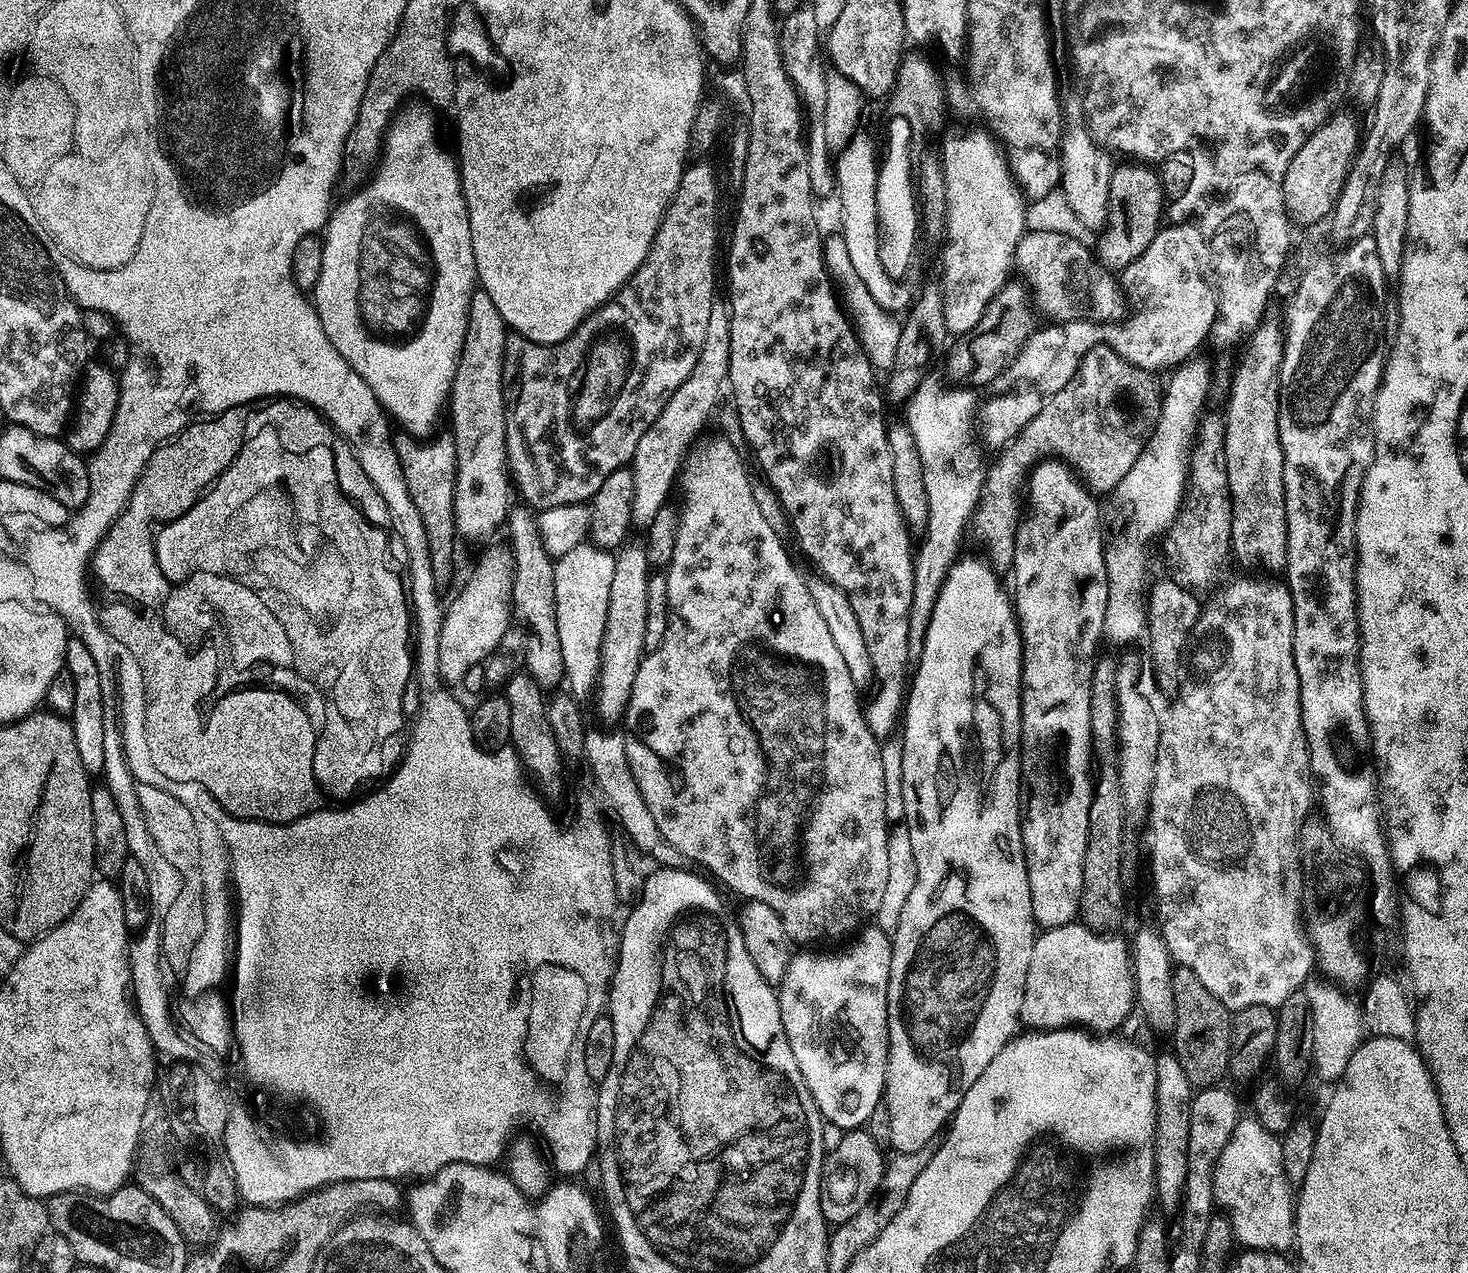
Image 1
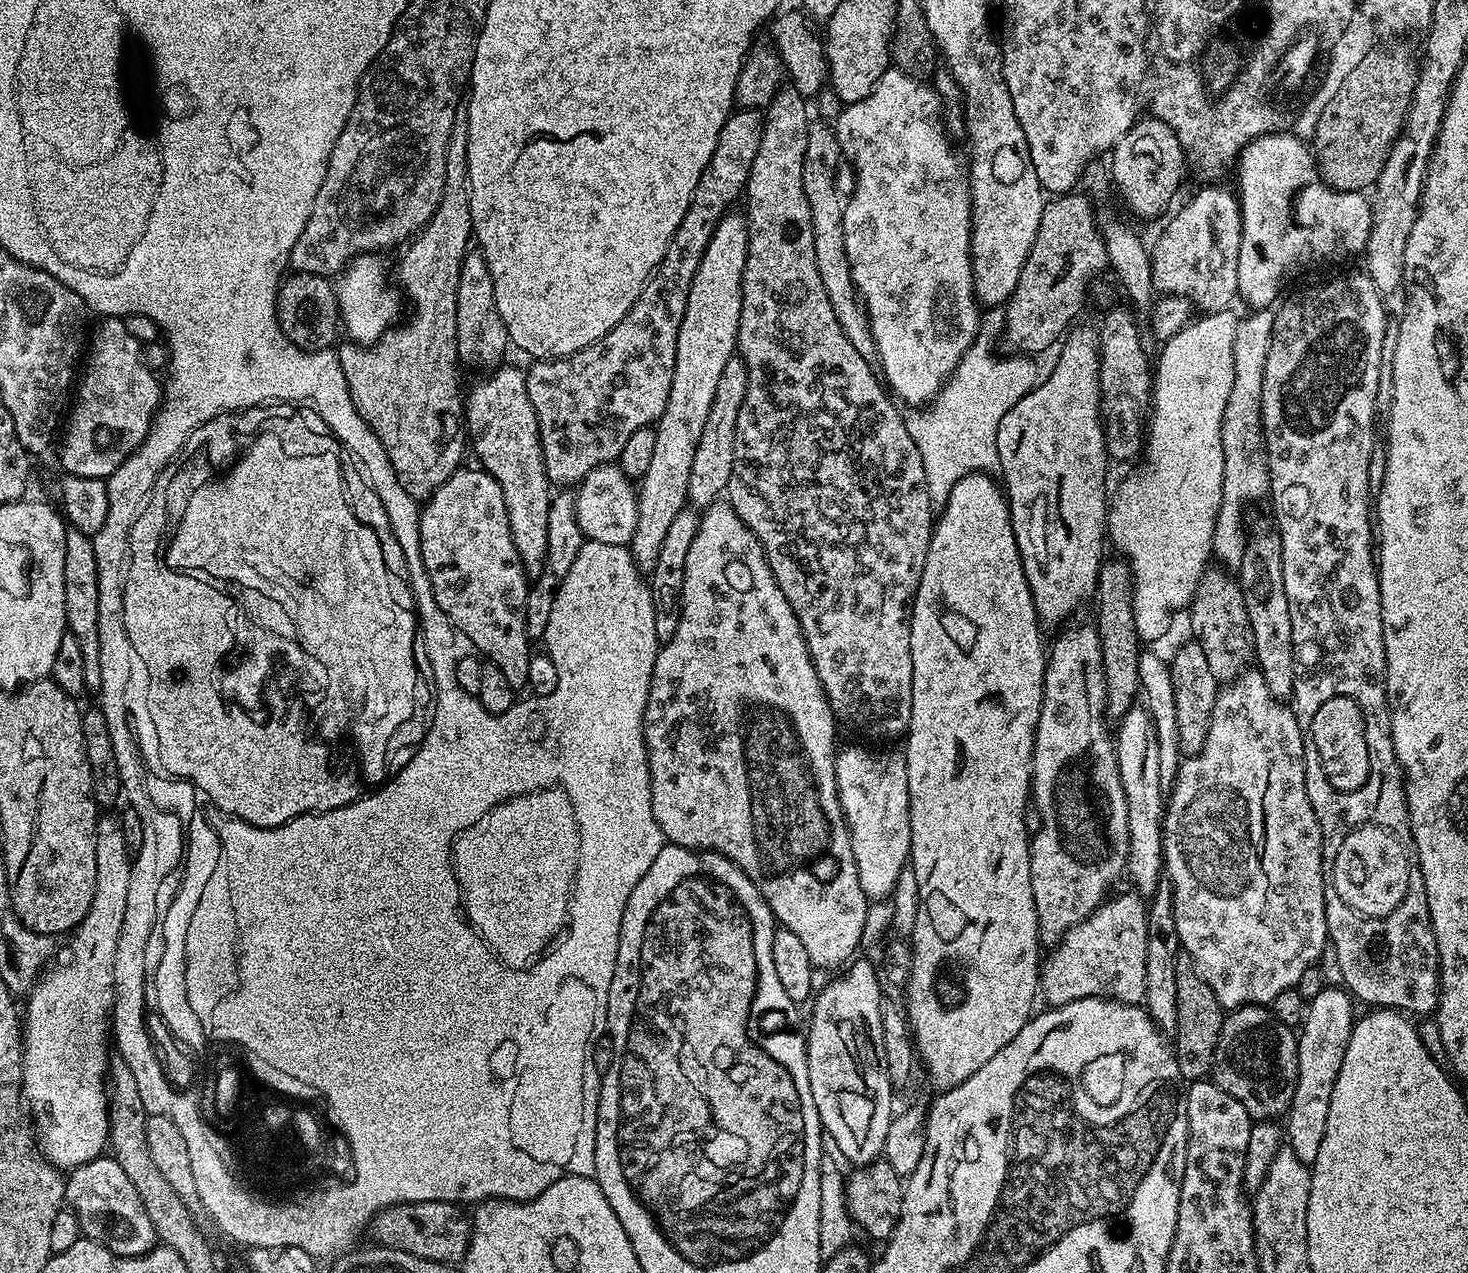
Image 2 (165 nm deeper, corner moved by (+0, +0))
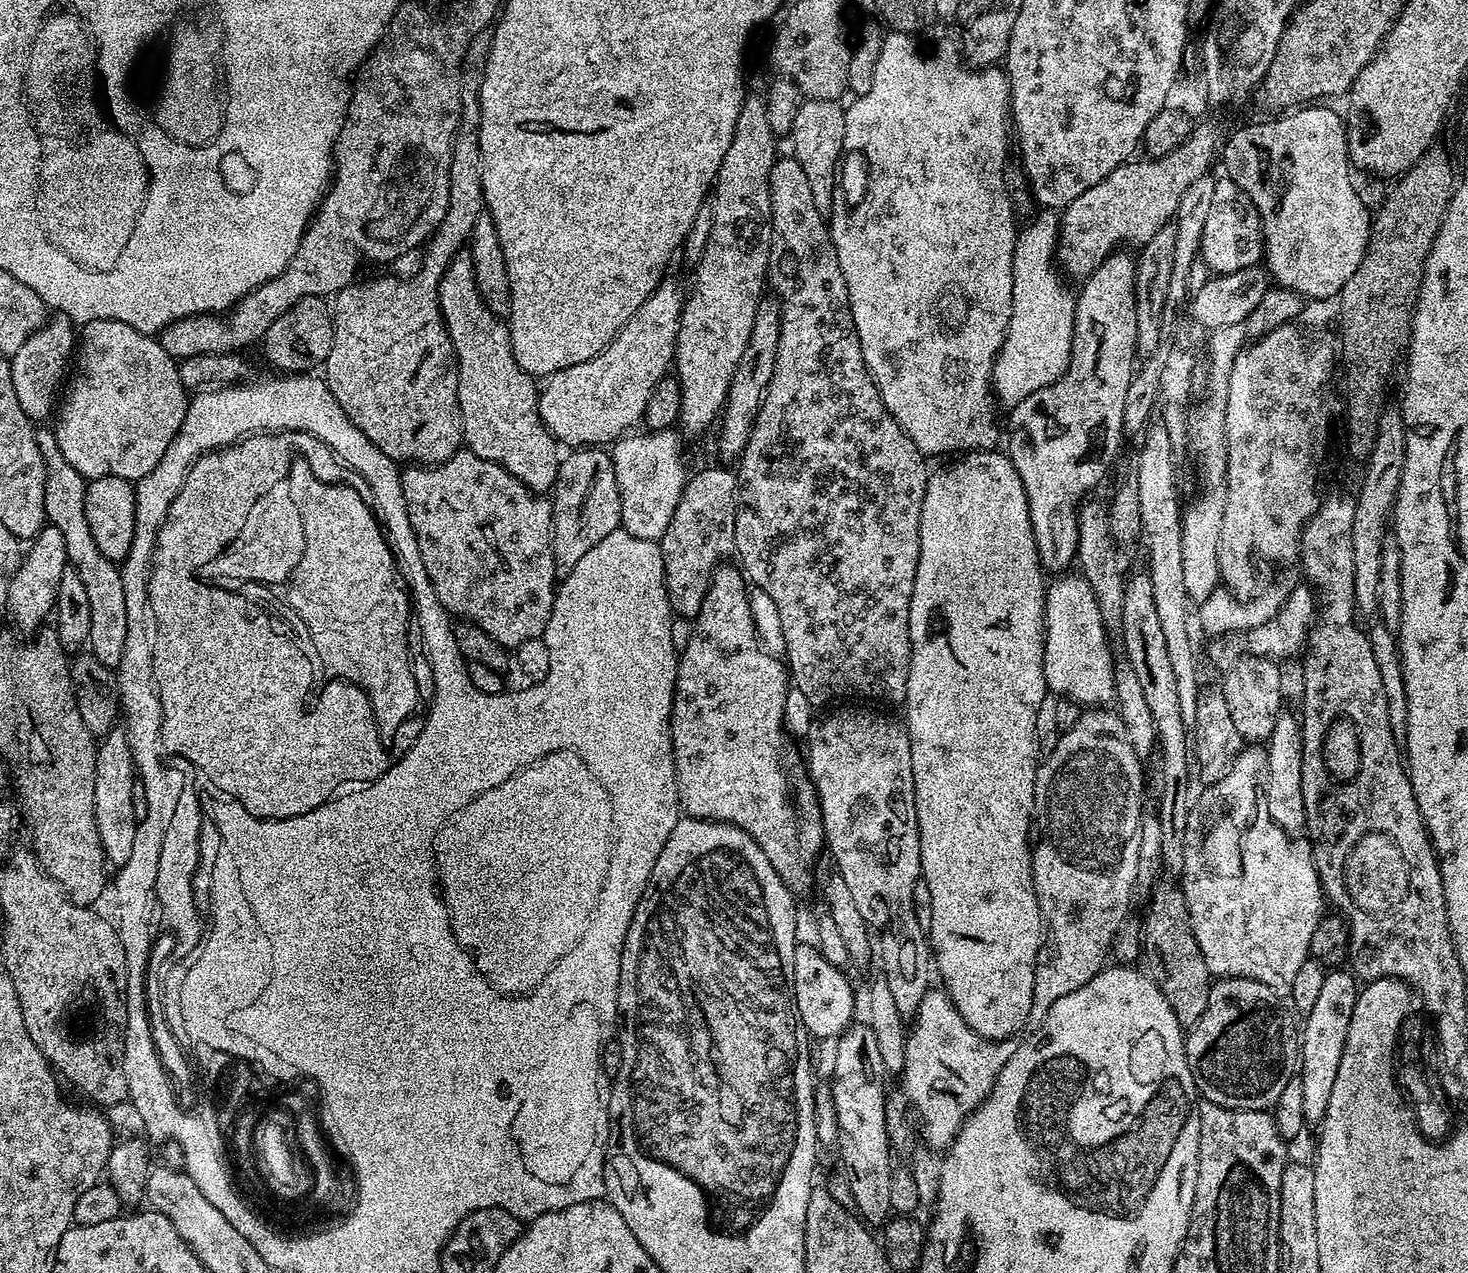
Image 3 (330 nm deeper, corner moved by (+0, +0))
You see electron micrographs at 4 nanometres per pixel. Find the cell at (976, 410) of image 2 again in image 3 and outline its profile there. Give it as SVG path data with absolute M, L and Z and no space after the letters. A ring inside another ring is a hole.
M1040 210L1037 213L1025 228L1023 225L1016 237L1010 326L992 371L995 399L1003 407L1005 404L1008 410L1022 402L1022 398L1034 394L1034 390L1042 390L1062 378L1072 357L1076 292L1067 284L1069 281L1062 275L1056 259L1060 217L1052 210Z

